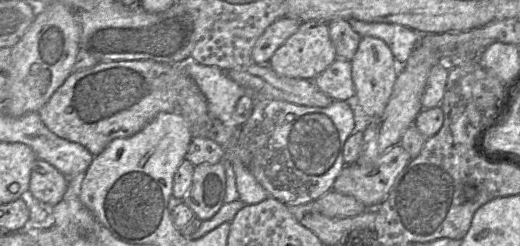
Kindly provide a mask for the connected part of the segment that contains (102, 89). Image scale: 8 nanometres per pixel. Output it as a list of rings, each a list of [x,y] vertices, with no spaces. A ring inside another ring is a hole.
[[[149,60],[99,62],[91,68],[71,72],[37,113],[51,132],[60,138],[82,145],[95,157],[112,140],[136,134],[159,113],[180,114],[177,93],[178,79],[181,75],[189,76],[181,66],[168,63]]]

